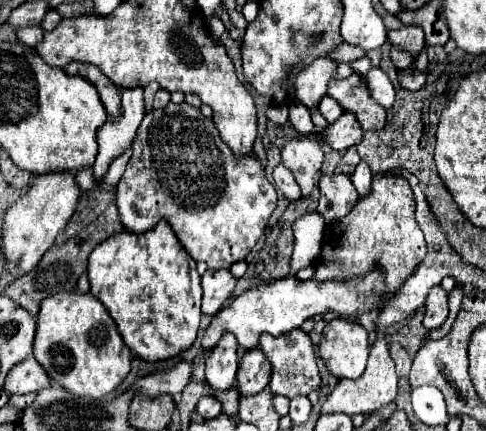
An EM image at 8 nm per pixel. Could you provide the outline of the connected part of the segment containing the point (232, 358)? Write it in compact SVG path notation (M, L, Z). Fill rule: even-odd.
M224 334L218 346L206 358L206 382L214 390L228 390L234 386L236 370L238 370L238 356L236 344L232 334Z

